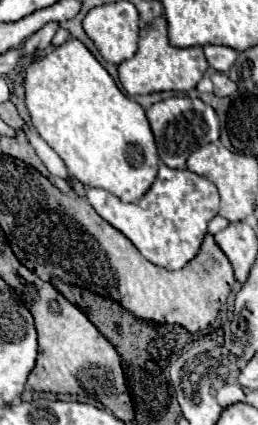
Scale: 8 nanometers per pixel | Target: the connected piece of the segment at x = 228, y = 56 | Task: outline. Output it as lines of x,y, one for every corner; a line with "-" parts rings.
206,45
204,53
208,59
208,65
216,71
222,71
222,73
228,73
228,69
234,65
234,61
238,57
236,49
230,49
224,45

